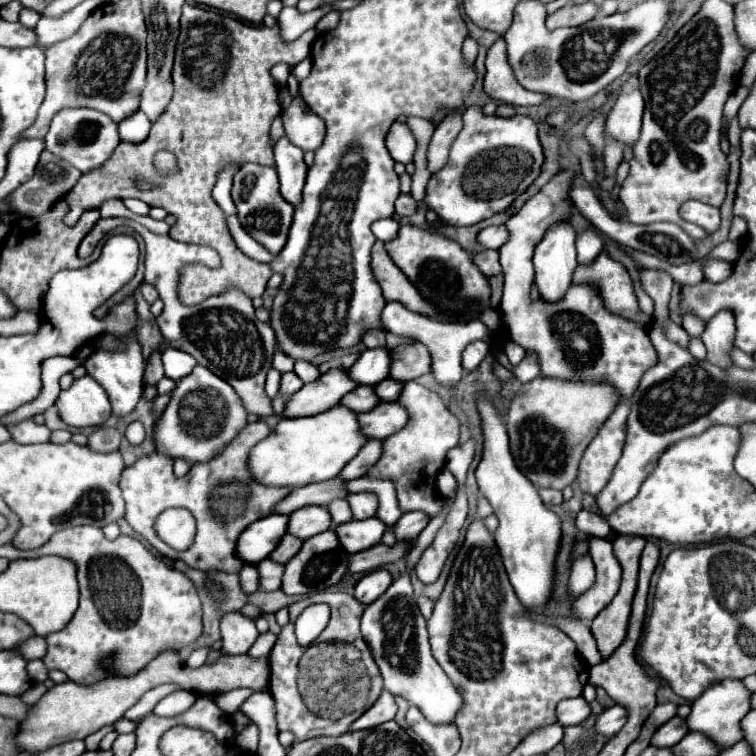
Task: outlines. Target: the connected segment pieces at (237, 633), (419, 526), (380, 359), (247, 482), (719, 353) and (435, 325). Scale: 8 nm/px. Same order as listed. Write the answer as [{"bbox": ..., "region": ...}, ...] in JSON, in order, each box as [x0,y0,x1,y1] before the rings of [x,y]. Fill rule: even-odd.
[{"bbox":[221,613,259,655],"region":[[[225,613],[221,617],[223,653],[245,655],[257,637],[259,637],[259,633],[255,629],[253,619],[243,617],[241,613]]]},{"bbox":[393,513,429,541],"region":[[[403,513],[401,519],[393,525],[393,535],[397,537],[397,541],[415,541],[427,523],[429,517],[425,513]]]},{"bbox":[347,349,389,385],"region":[[[367,349],[361,357],[347,369],[347,375],[357,385],[377,385],[387,379],[389,351],[387,349]]]},{"bbox":[121,421,291,573],"region":[[[261,421],[257,423],[249,423],[247,427],[241,429],[241,433],[221,451],[221,457],[217,459],[217,455],[211,459],[211,461],[205,461],[205,463],[195,463],[187,475],[183,477],[175,477],[173,473],[173,461],[171,457],[167,457],[165,453],[151,453],[151,455],[145,455],[141,457],[139,461],[135,461],[133,465],[125,467],[123,469],[123,475],[121,475],[121,491],[123,491],[123,501],[125,501],[125,521],[139,533],[143,535],[163,557],[167,559],[183,559],[187,565],[195,567],[195,569],[201,569],[201,571],[227,571],[227,573],[237,573],[241,567],[243,567],[243,561],[239,561],[235,557],[235,543],[237,543],[237,537],[241,535],[241,531],[251,525],[253,521],[261,519],[261,517],[267,517],[271,513],[271,509],[277,505],[279,499],[283,499],[291,489],[289,487],[265,487],[265,485],[259,485],[255,483],[249,473],[247,473],[247,453],[249,449],[261,441],[263,437],[269,435],[269,427]],[[169,507],[183,507],[183,509],[189,509],[191,515],[197,519],[197,537],[195,537],[195,543],[185,549],[185,551],[175,551],[171,549],[169,545],[165,543],[155,543],[155,537],[153,537],[153,523],[157,519],[157,515]]]},{"bbox":[701,309,735,367],"region":[[[723,309],[713,319],[709,319],[701,335],[701,341],[707,347],[707,361],[719,367],[731,365],[729,349],[733,335],[735,335],[735,315],[731,311]]]},{"bbox":[381,303,487,387],"region":[[[387,303],[383,313],[381,313],[381,321],[383,321],[387,331],[391,331],[395,335],[401,335],[401,337],[409,337],[413,341],[419,341],[419,343],[427,345],[429,355],[431,355],[431,373],[443,387],[455,387],[461,380],[463,374],[461,364],[463,349],[475,339],[487,341],[487,327],[477,319],[467,321],[467,323],[433,321],[433,319],[429,319],[425,315],[415,313],[415,311],[407,311],[407,307],[401,305],[401,303]]]}]

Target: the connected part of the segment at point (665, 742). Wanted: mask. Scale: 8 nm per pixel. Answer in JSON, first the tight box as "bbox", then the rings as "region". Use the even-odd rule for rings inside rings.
{"bbox":[651,717,687,747],"region":[[[673,717],[669,719],[665,725],[661,725],[653,737],[651,737],[651,745],[653,747],[673,747],[677,745],[683,737],[687,735],[687,725],[683,725],[681,717]]]}

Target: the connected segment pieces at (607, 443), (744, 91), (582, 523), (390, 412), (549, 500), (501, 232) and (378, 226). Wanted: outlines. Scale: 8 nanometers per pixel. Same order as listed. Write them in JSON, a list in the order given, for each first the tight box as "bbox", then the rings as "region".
[{"bbox":[577,401,629,495],"region":[[[621,401],[615,411],[609,415],[609,419],[601,425],[599,433],[595,435],[595,439],[589,443],[589,447],[583,453],[581,465],[579,465],[579,475],[577,475],[577,483],[581,487],[583,493],[589,495],[599,495],[601,489],[605,487],[605,483],[611,479],[613,475],[613,467],[616,466],[619,457],[622,456],[625,444],[625,421],[629,415],[629,405],[625,401]]]},{"bbox":[723,86,750,121],"region":[[[738,86],[736,91],[731,93],[731,95],[729,96],[724,105],[723,110],[724,119],[726,119],[727,121],[731,121],[731,119],[733,119],[737,115],[740,106],[747,98],[749,92],[750,92],[749,88],[746,88],[744,86]]]},{"bbox":[575,511,612,537],"region":[[[581,511],[577,515],[575,525],[577,525],[577,529],[581,529],[589,535],[595,535],[595,537],[607,537],[612,532],[607,519],[601,517],[601,513],[591,513],[591,511]]]},{"bbox":[357,403,407,439],"region":[[[379,403],[375,409],[357,417],[359,429],[367,439],[387,439],[407,423],[407,411],[399,403]]]},{"bbox":[541,489,563,505],"region":[[[541,489],[541,499],[545,505],[559,505],[563,503],[563,493],[555,489]]]},{"bbox":[477,225,509,249],"region":[[[499,225],[499,227],[487,227],[487,229],[483,229],[477,235],[477,241],[485,249],[499,249],[507,241],[507,237],[509,237],[509,233],[507,233],[505,225]]]},{"bbox":[371,217,399,243],"region":[[[393,217],[381,219],[381,221],[375,221],[375,225],[371,225],[371,229],[373,229],[373,235],[375,235],[379,241],[387,243],[387,241],[391,241],[393,237],[397,237],[397,233],[399,233],[399,221],[393,219]]]}]

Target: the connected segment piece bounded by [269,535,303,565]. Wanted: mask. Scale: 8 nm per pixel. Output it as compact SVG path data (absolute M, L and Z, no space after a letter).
M285 535L283 539L281 539L281 543L277 545L277 549L275 551L271 551L271 561L275 561L275 563L281 563L281 565L285 565L297 551L299 551L299 547L301 547L303 543L297 539L297 537L291 537L291 535Z

